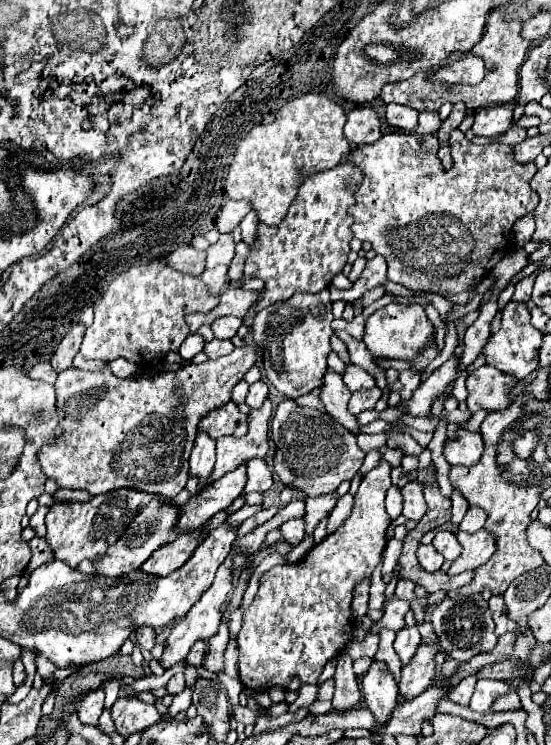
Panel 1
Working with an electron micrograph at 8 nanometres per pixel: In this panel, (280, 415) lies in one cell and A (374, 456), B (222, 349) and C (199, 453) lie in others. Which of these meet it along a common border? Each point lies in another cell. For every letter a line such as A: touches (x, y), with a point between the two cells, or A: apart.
A: touches (362, 462)
B: apart
C: apart

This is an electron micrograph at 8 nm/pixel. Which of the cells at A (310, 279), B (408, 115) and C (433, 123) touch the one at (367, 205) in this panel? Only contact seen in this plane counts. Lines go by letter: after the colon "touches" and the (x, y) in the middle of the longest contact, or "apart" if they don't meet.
A: touches (354, 194)
B: touches (401, 130)
C: touches (424, 134)

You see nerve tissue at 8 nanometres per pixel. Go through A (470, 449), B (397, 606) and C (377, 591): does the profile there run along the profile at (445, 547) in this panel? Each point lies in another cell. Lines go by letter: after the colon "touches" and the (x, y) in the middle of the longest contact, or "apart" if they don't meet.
A: apart
B: apart
C: apart

